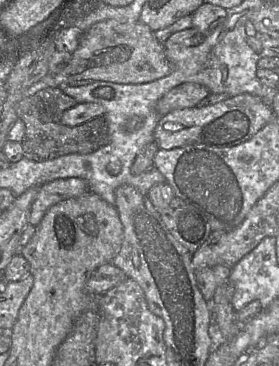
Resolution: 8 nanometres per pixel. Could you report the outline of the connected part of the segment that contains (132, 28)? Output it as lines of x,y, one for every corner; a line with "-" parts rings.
107,19
92,25
83,33
68,66
60,73
68,81
107,81
119,84
141,84
169,75
172,65
150,27
140,20
133,23

